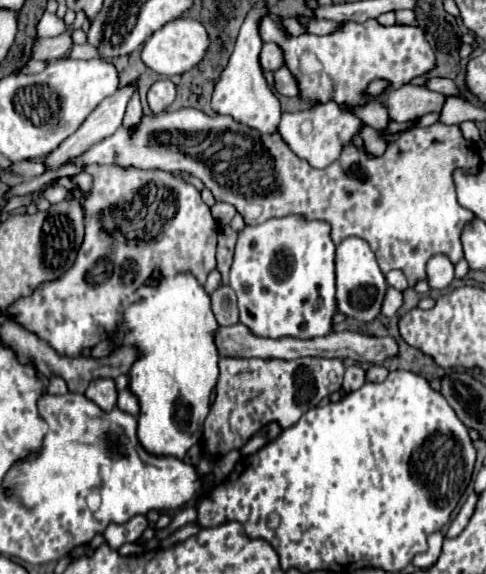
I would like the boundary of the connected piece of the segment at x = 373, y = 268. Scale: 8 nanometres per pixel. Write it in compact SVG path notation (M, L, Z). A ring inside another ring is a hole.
M356 236L342 240L336 248L336 306L338 306L338 312L348 318L356 318L360 322L372 322L382 310L386 290L388 290L386 278L382 270L378 268L376 256L370 250L368 242Z

